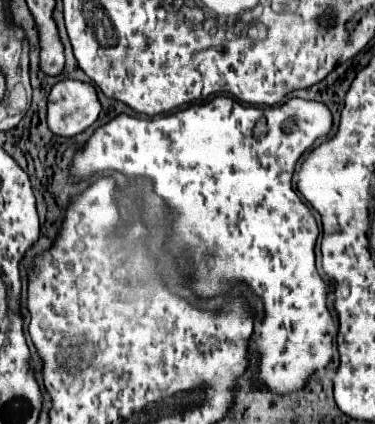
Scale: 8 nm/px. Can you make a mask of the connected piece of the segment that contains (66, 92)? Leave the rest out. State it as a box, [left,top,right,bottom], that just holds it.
[48,80,100,136]

